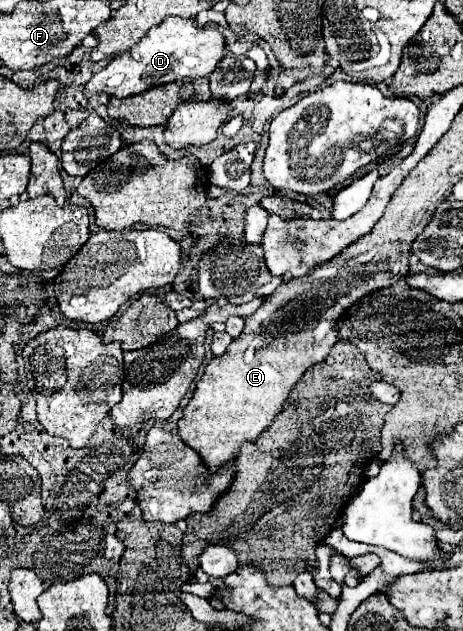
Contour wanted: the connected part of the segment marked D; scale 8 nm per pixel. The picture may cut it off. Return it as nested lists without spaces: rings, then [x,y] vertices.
[[[171,16],[163,20],[159,26],[151,28],[137,44],[133,44],[127,52],[115,56],[103,70],[93,74],[93,78],[85,86],[85,94],[101,94],[107,92],[117,98],[125,98],[131,94],[145,92],[151,86],[185,80],[185,78],[205,78],[217,66],[219,60],[227,54],[227,42],[221,34],[219,26],[197,26],[197,20],[183,20],[179,16]]]

